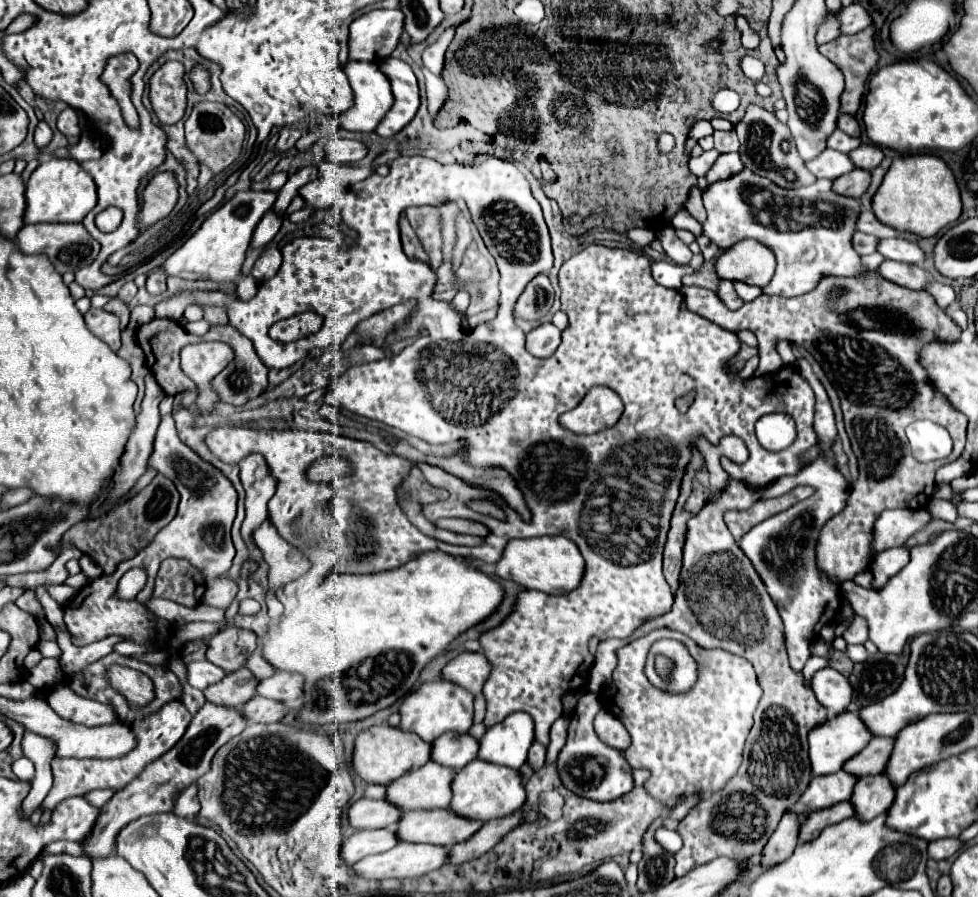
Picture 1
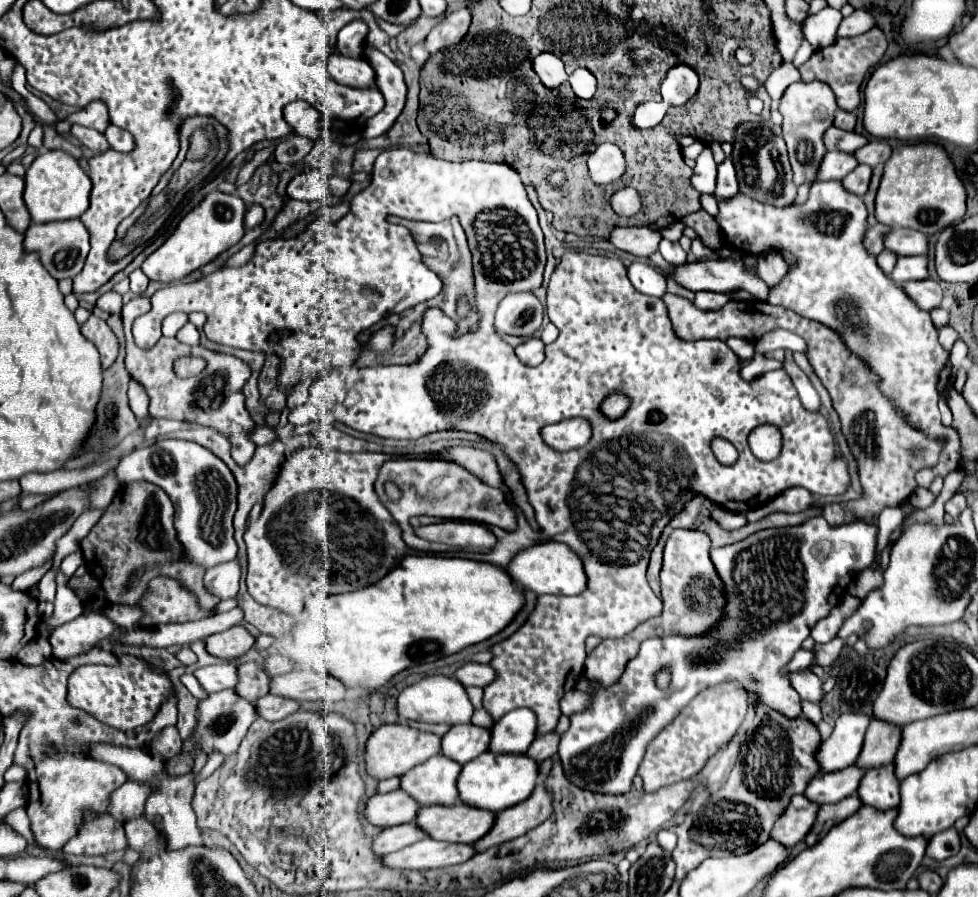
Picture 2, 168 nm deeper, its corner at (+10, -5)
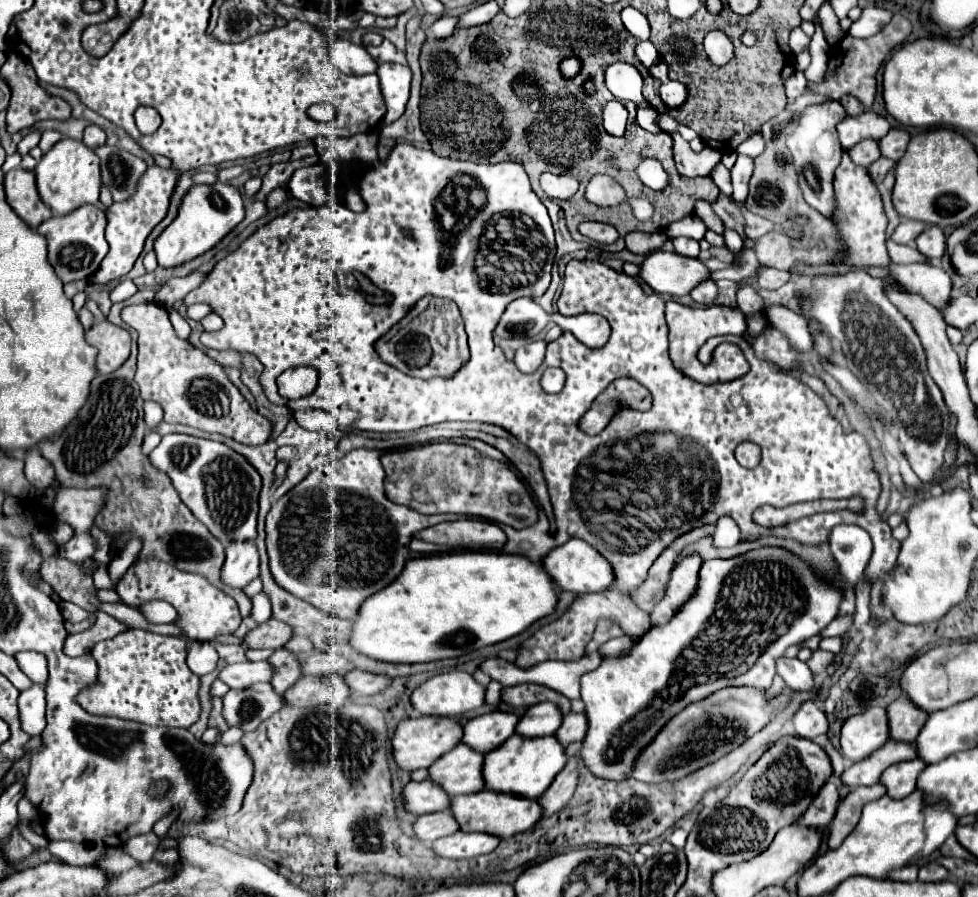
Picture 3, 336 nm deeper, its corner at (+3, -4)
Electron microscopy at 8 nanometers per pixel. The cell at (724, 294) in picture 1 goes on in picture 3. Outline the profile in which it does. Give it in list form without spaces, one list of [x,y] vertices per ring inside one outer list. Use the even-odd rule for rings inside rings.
[[[705,279],[703,283],[695,285],[689,295],[691,295],[691,299],[693,299],[695,303],[707,305],[707,303],[711,303],[711,301],[717,297],[717,287],[715,287],[713,281],[707,281],[707,279]]]

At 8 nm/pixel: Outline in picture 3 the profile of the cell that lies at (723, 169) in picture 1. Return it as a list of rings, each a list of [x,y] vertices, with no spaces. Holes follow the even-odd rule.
[[[737,155],[737,163],[731,169],[733,179],[733,199],[743,203],[747,199],[747,185],[753,175],[753,159],[747,155]]]

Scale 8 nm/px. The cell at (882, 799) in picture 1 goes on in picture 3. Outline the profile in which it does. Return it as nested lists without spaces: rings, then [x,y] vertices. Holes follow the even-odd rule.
[[[921,759],[901,761],[885,769],[881,775],[881,783],[887,787],[887,795],[893,799],[903,799],[917,789],[917,775],[925,769]]]

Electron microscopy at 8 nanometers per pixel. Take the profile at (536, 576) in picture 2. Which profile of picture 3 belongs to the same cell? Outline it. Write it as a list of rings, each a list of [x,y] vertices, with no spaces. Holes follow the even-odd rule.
[[[569,539],[565,545],[553,549],[545,559],[543,559],[545,569],[549,575],[555,579],[555,583],[563,591],[573,591],[573,593],[597,593],[605,591],[609,585],[615,581],[615,573],[611,571],[611,563],[607,559],[601,559],[599,551],[595,551],[587,541],[583,539]]]

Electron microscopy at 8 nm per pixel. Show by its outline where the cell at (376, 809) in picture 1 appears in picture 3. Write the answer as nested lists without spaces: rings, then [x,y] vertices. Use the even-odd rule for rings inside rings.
[[[431,779],[411,781],[405,785],[405,807],[415,815],[445,811],[449,805],[451,797],[443,791],[443,787],[431,783]]]

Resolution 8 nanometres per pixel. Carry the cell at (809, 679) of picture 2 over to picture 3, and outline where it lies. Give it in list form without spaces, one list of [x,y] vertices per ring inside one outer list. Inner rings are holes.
[[[779,657],[775,661],[777,675],[785,681],[785,687],[793,691],[811,691],[813,689],[813,675],[807,663],[799,659],[789,659],[789,657]]]

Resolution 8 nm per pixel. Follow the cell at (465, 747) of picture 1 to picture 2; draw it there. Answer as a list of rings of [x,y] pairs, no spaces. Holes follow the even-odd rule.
[[[460,724],[452,726],[442,736],[442,754],[458,764],[466,764],[472,758],[480,756],[490,742],[490,730],[478,728],[474,724]]]

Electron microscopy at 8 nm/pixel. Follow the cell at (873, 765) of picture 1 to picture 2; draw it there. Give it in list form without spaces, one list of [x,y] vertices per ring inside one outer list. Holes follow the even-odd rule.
[[[872,720],[866,732],[866,738],[864,738],[862,752],[856,760],[856,766],[870,770],[870,768],[890,764],[898,750],[898,742],[900,742],[898,726],[892,726],[880,720]]]

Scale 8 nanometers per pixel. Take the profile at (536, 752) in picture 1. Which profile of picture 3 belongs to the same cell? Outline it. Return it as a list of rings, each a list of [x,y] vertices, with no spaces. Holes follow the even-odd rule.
[[[569,711],[563,719],[561,729],[555,735],[563,745],[569,745],[571,741],[583,741],[583,735],[587,735],[587,715],[585,715],[585,711],[583,713]]]

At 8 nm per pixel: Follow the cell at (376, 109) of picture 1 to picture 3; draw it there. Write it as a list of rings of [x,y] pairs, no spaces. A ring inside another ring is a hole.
[[[331,35],[327,45],[327,55],[331,63],[347,75],[365,75],[375,73],[377,63],[371,59],[371,55],[365,51],[365,47],[355,45],[341,35]]]

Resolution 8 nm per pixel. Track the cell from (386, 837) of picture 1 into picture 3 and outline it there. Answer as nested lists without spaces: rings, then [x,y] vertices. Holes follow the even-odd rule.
[[[439,811],[439,813],[427,813],[417,819],[413,825],[413,831],[417,839],[433,843],[435,839],[441,839],[445,835],[451,835],[459,831],[459,823],[455,823],[455,817],[451,811]]]

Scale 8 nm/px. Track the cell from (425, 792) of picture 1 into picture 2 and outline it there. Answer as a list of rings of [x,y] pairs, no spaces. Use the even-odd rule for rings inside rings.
[[[442,754],[428,758],[400,778],[400,790],[408,792],[420,806],[448,806],[458,802],[456,778],[462,766]]]

